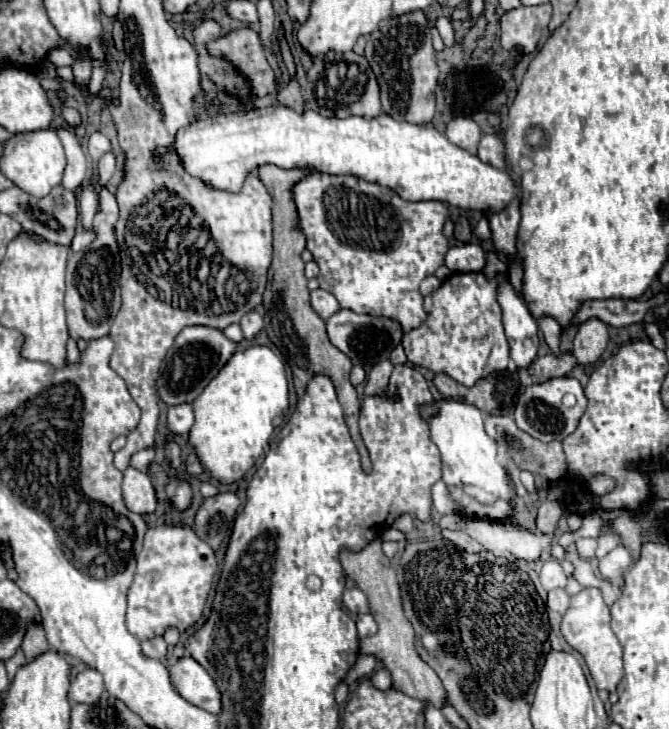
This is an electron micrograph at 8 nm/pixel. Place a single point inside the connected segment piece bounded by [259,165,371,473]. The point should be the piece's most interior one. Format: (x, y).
(291, 323)

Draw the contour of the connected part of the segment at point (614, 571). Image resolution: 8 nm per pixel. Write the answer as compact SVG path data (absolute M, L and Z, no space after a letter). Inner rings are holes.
M619 545L615 547L611 553L607 553L601 561L599 561L599 573L603 579L609 579L609 581L617 581L623 577L623 573L631 567L631 555L629 551Z

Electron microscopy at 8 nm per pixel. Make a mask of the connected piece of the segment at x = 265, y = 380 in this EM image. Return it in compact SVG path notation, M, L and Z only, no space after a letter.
M265 345L239 349L193 401L193 411L195 425L189 431L189 441L199 453L201 465L221 483L239 481L263 455L269 437L289 411L285 365Z

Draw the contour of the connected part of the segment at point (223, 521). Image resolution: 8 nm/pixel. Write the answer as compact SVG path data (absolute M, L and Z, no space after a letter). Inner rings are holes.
M219 493L203 501L195 515L195 531L197 535L217 549L227 541L233 529L233 519L239 509L239 497L235 493Z

